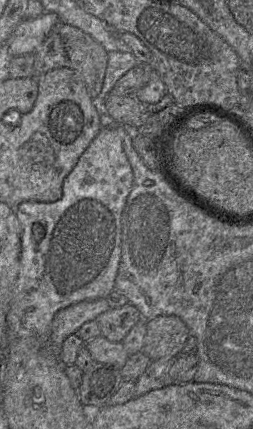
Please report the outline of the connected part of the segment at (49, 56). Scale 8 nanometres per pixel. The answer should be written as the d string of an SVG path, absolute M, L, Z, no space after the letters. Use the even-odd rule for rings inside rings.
M60 22L52 28L33 54L36 76L57 68L73 69L82 77L90 97L98 97L104 82L108 52L90 35L79 28Z

